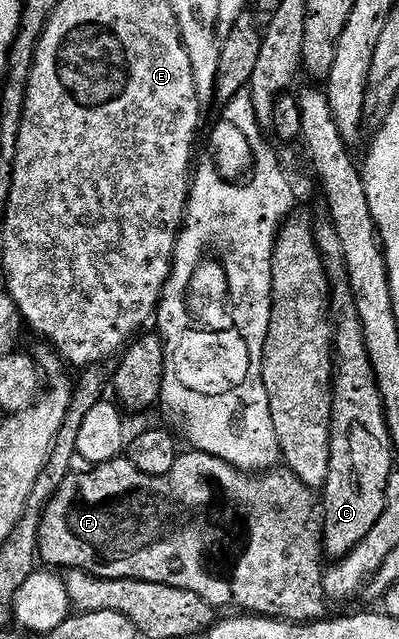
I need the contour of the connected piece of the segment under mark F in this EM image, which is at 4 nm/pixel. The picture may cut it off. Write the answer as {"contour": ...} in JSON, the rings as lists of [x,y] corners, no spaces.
{"contour":[[[186,450],[163,476],[136,470],[129,458],[85,470],[71,471],[44,510],[38,538],[43,565],[91,572],[105,580],[143,580],[180,587],[198,594],[215,610],[231,604],[238,608],[234,610],[291,622],[313,622],[327,615],[316,496],[289,468],[275,466],[251,474],[212,454]]]}

